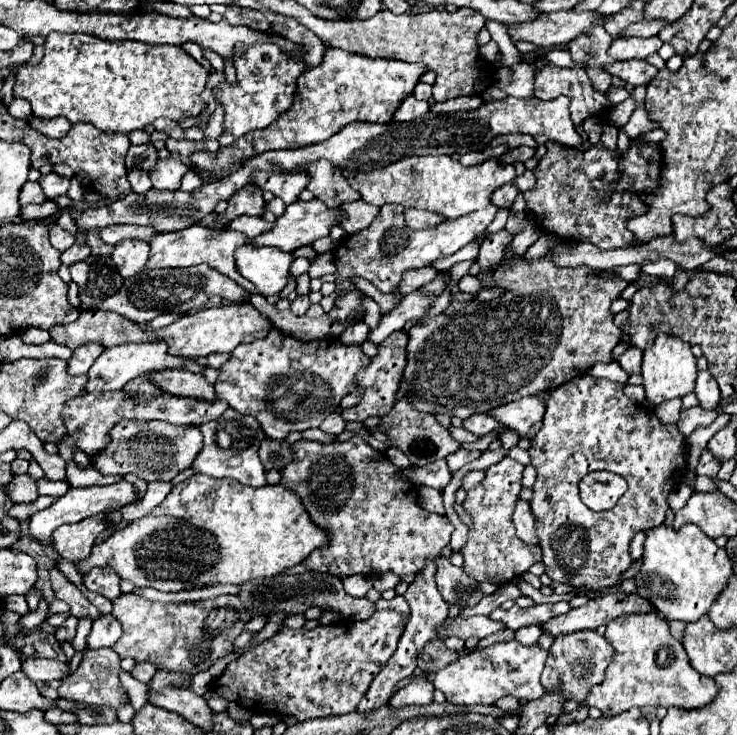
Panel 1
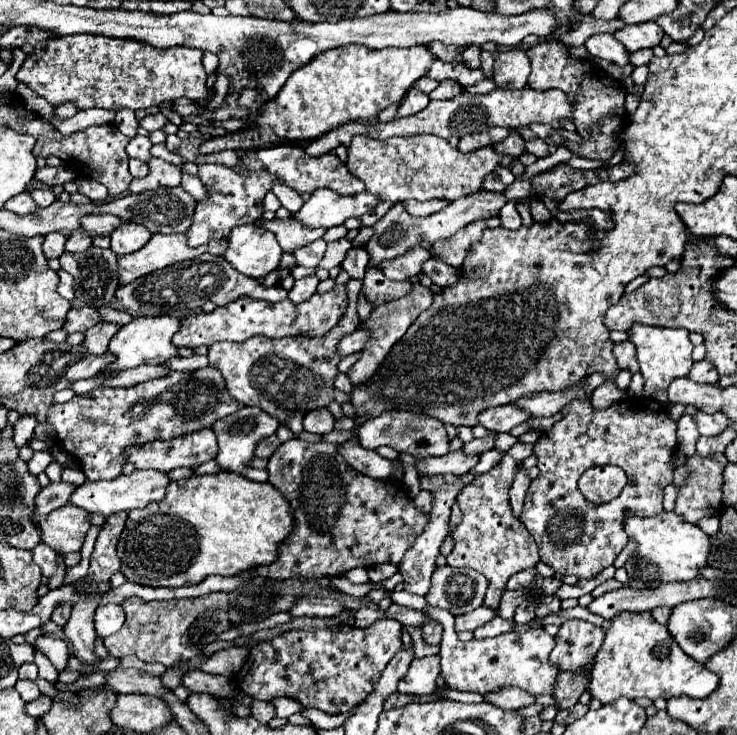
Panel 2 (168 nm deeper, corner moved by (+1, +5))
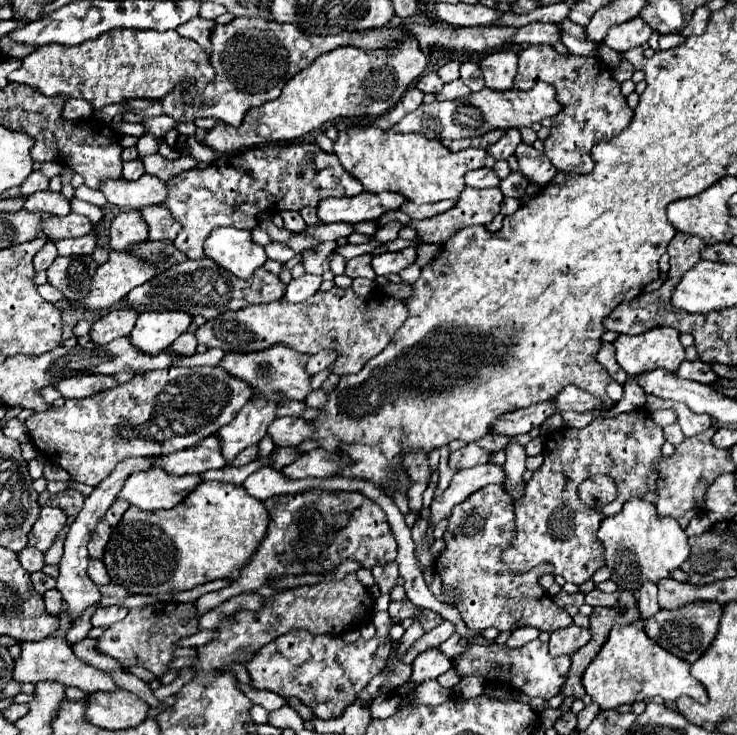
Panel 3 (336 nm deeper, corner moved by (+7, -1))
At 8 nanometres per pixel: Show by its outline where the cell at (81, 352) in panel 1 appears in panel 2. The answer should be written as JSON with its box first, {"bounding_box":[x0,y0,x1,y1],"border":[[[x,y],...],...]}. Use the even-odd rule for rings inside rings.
{"bounding_box":[84,322,118,356],"border":[[[100,322],[100,324],[96,324],[94,328],[90,328],[84,336],[84,348],[90,352],[90,354],[94,354],[94,356],[100,356],[100,354],[104,354],[106,350],[108,350],[108,342],[110,342],[110,338],[116,334],[116,330],[118,330],[118,326],[116,324],[110,324],[110,322]]]}

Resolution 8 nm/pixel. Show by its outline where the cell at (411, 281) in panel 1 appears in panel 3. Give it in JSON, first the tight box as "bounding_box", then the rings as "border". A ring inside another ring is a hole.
{"bounding_box":[372,248,416,276],"border":[[[404,248],[400,252],[384,252],[372,258],[372,268],[376,276],[386,276],[386,274],[398,274],[406,266],[410,266],[416,260],[416,248]]]}

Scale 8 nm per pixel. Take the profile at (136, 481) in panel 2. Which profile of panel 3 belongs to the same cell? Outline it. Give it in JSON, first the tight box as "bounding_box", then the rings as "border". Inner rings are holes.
{"bounding_box":[118,468,202,510],"border":[[[152,468],[148,472],[132,474],[120,490],[118,498],[142,510],[168,510],[182,502],[200,482],[202,478],[198,474],[172,476],[162,468]]]}

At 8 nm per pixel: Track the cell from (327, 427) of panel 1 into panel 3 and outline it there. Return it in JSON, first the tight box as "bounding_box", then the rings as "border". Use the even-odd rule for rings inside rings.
{"bounding_box":[268,418,314,446],"border":[[[276,418],[268,426],[268,436],[272,438],[274,446],[298,446],[302,440],[310,438],[314,426],[302,418]]]}

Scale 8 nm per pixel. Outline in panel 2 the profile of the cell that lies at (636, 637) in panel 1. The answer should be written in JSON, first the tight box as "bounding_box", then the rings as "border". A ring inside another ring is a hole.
{"bounding_box":[588,612,718,704],"border":[[[620,612],[610,620],[606,630],[606,640],[596,656],[590,672],[588,692],[602,704],[618,700],[622,696],[634,700],[646,696],[656,698],[708,698],[718,686],[716,674],[712,674],[704,664],[696,662],[676,644],[666,626],[658,624],[650,612]]]}

